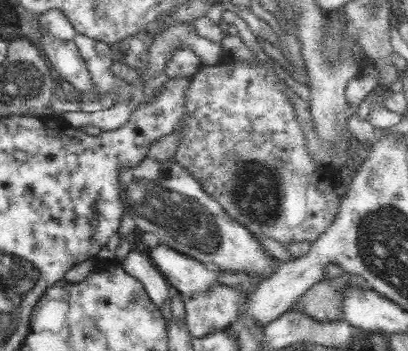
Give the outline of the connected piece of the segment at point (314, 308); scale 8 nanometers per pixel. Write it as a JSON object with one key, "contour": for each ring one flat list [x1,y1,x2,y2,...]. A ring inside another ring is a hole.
{"contour":[[348,273,333,279,325,277,297,300,293,310,299,310,322,322,344,320,344,293,353,285]]}

